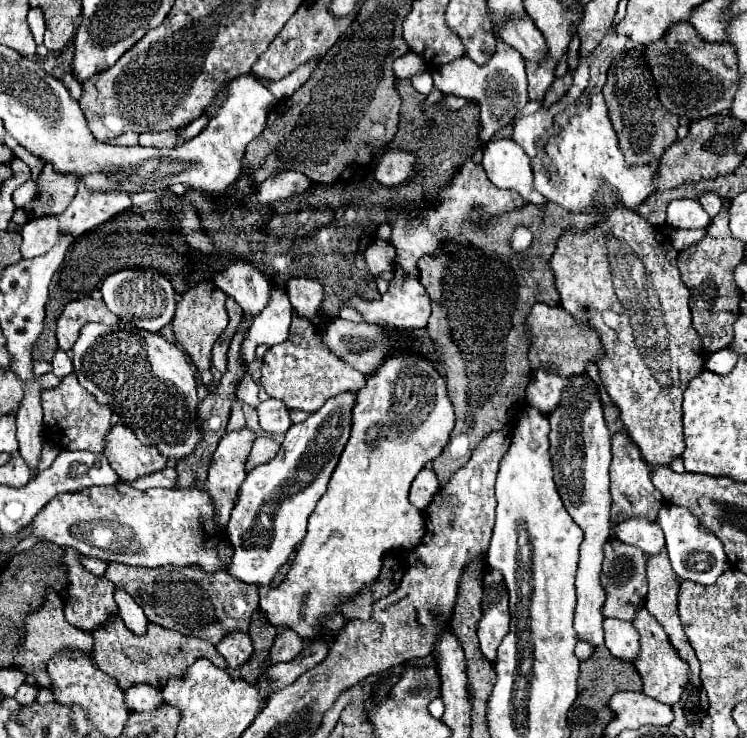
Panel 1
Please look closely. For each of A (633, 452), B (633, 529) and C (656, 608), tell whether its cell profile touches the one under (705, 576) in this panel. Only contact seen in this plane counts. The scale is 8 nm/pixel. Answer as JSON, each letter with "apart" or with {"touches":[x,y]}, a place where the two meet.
{"A":{"touches":[659,511]},"B":{"touches":[662,532]},"C":{"touches":[670,563]}}

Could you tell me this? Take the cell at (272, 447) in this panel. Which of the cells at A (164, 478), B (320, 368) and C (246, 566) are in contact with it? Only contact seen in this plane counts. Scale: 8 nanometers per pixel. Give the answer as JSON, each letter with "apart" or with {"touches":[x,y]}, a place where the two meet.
{"A":"apart","B":"apart","C":{"touches":[270,460]}}

